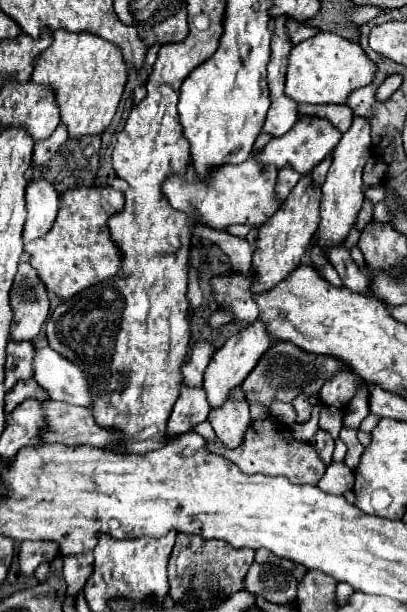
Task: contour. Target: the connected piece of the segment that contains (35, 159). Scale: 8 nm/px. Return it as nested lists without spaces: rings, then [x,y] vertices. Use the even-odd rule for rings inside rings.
[[[58,124],[58,128],[54,130],[54,134],[48,138],[48,140],[42,140],[42,142],[36,142],[34,146],[34,154],[32,154],[32,164],[34,166],[44,166],[52,160],[52,156],[56,154],[56,150],[60,148],[60,144],[64,144],[68,138],[68,132],[66,132],[66,126],[64,124]]]

